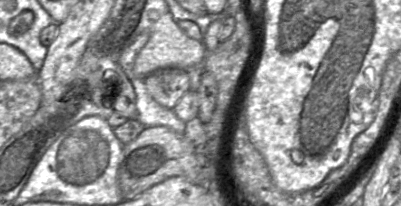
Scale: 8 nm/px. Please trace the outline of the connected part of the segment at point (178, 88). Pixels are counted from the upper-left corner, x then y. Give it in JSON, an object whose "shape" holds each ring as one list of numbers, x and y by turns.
{"shape":[[180,68,159,69,144,80,151,97,160,105,173,110,191,86,188,70]]}

